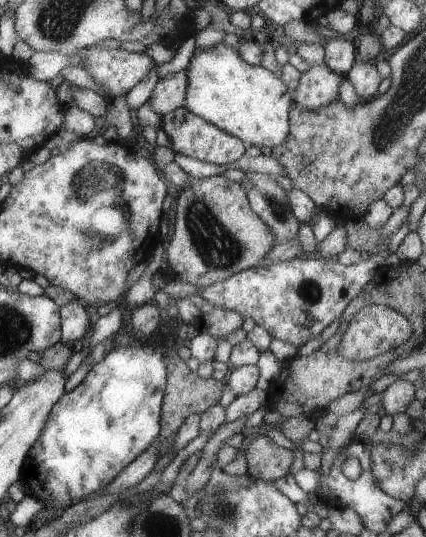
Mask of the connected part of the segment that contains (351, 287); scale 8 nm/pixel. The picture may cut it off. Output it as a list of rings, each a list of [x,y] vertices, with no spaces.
[[[382,255],[369,256],[368,260],[361,259],[350,266],[340,264],[337,259],[316,260],[304,256],[261,267],[248,267],[225,281],[203,289],[170,279],[162,290],[178,299],[199,294],[212,306],[240,313],[245,319],[252,318],[256,325],[268,330],[273,338],[280,338],[298,348],[308,340],[321,336],[322,330],[339,318],[351,300],[371,282],[377,269],[385,266]]]

